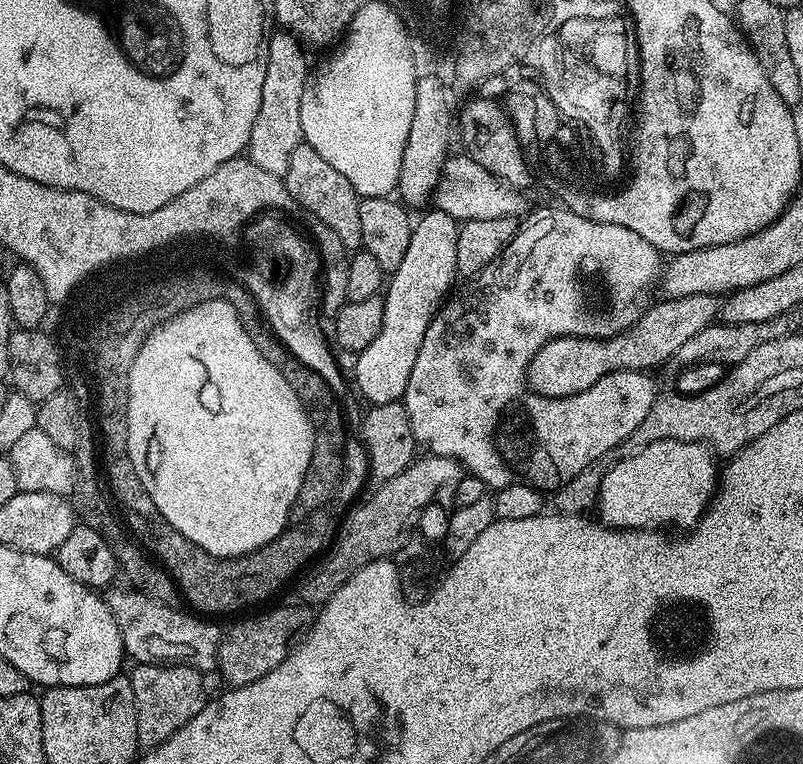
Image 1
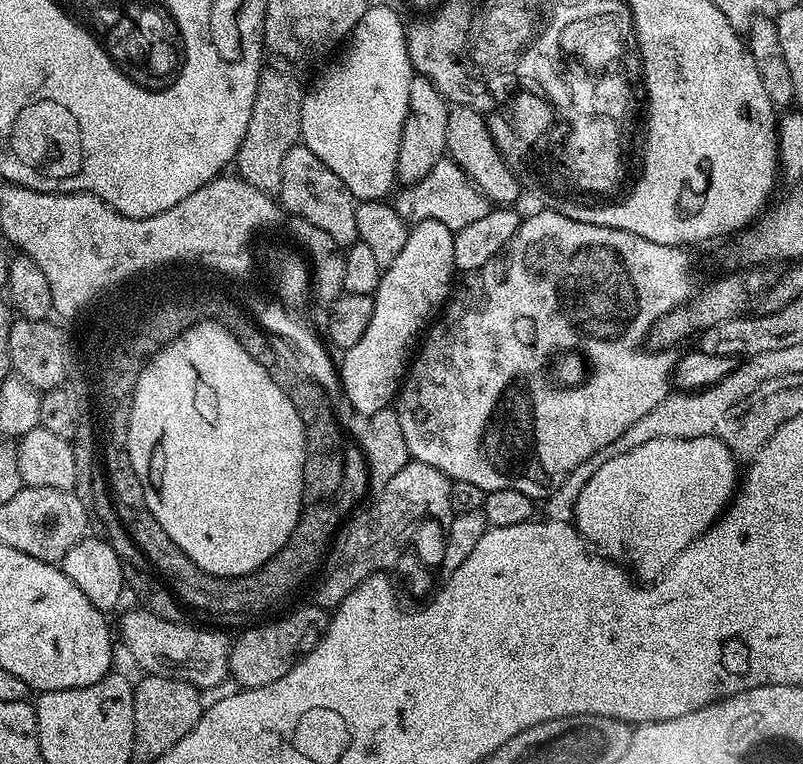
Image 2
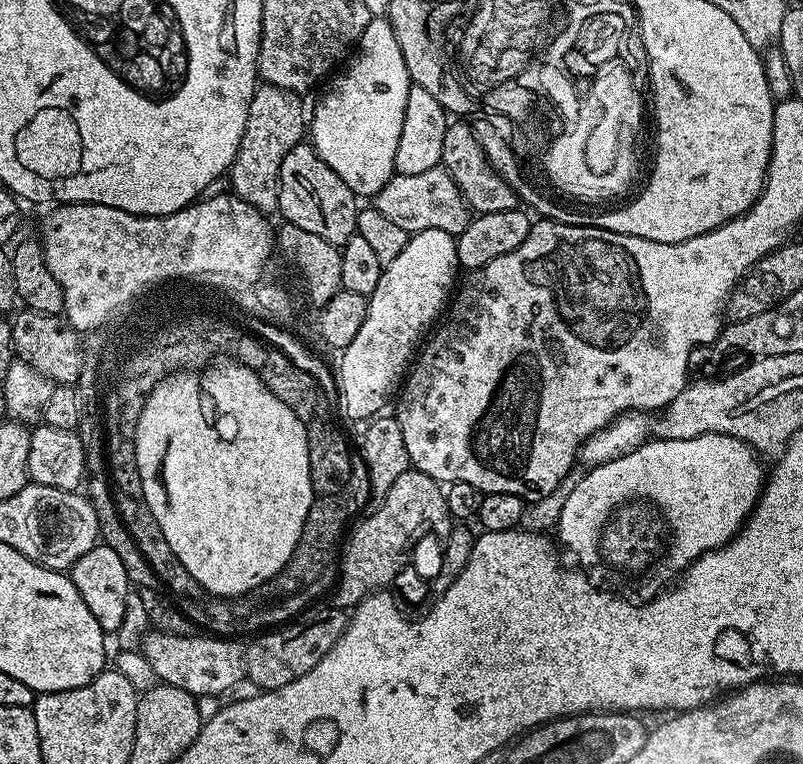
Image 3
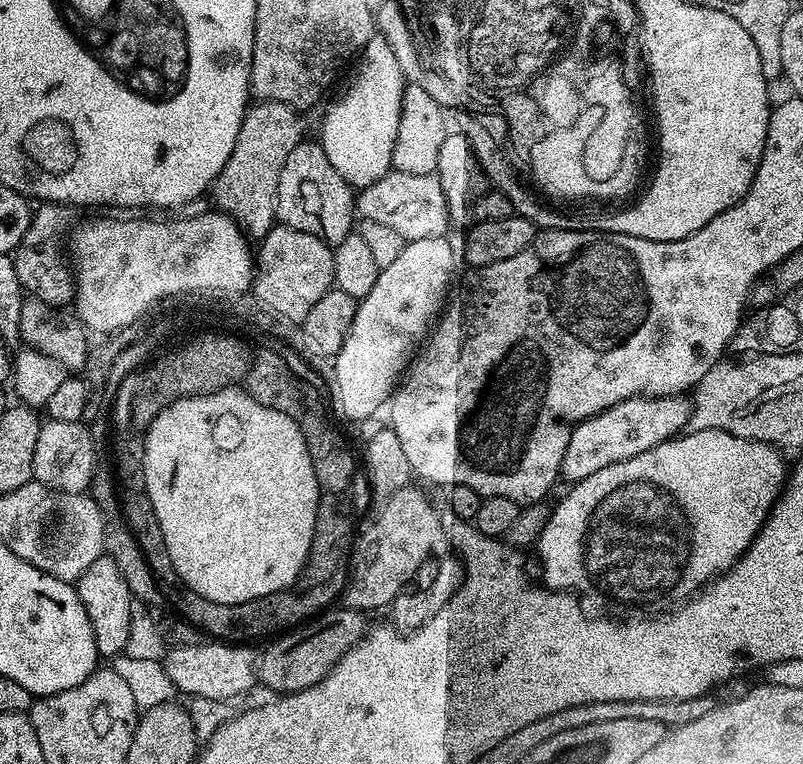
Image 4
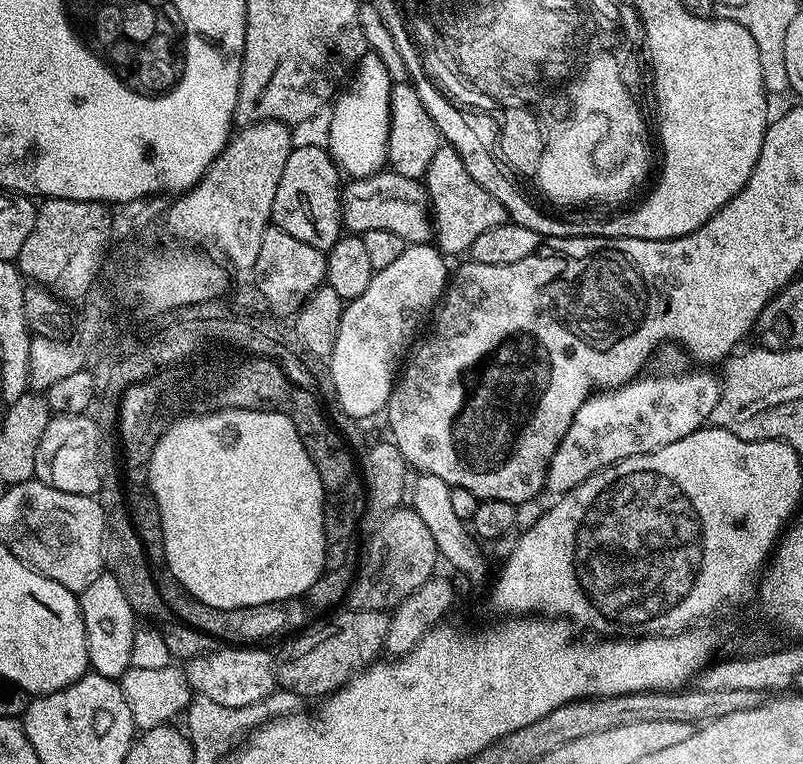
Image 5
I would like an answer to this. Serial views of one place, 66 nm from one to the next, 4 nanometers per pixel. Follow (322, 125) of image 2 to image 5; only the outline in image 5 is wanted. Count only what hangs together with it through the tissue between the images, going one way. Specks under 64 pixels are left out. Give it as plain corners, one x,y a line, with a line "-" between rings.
371,50
365,52
360,63
356,65
354,80
355,76
356,88
345,87
331,105
332,117
327,149
331,152
332,159
336,161
341,173
359,178
373,176
385,167
388,158
390,90
393,83
386,66
382,66
382,58
378,58

